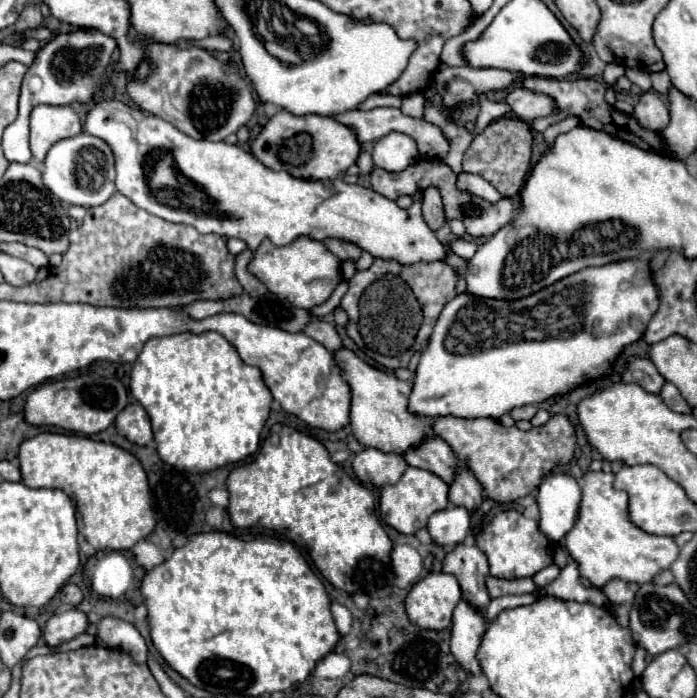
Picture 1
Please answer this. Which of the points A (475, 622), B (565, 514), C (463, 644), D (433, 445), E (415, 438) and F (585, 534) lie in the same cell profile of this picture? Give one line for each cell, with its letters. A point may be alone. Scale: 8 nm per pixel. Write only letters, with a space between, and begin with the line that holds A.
A C
B
D
E
F

